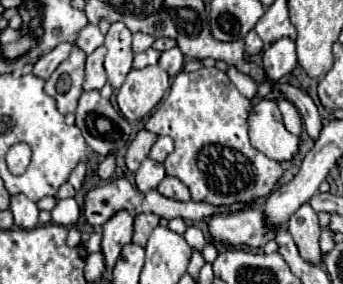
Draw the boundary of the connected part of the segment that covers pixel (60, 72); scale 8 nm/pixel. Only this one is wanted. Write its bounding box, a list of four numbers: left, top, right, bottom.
[44,45,86,115]

